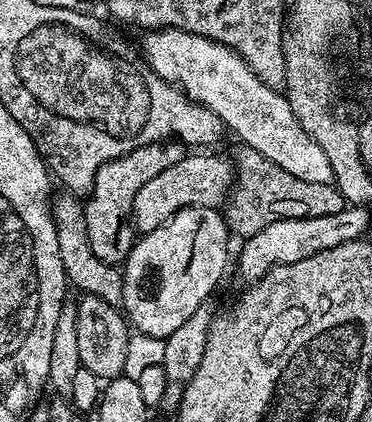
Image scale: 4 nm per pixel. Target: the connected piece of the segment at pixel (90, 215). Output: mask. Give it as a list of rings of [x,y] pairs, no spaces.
[[[178,141],[150,143],[147,147],[133,149],[127,155],[117,157],[97,169],[97,177],[93,181],[93,189],[83,212],[85,229],[89,229],[89,245],[93,245],[93,253],[97,253],[101,261],[119,265],[127,258],[131,252],[132,240],[119,238],[122,237],[123,230],[129,227],[133,197],[137,197],[137,191],[141,189],[141,185],[145,185],[145,181],[153,181],[157,173],[177,165],[177,161],[181,161],[184,154],[184,144]]]

